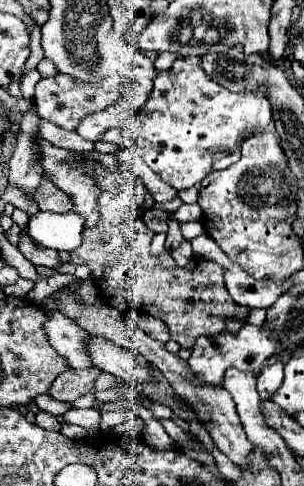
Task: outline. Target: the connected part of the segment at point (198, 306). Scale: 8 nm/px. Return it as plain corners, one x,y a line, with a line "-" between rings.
90,162
96,168
98,184
104,190
98,200
100,224
92,230
84,230
82,246
72,250
72,264
86,264
92,270
92,278
102,290
106,302
124,312
124,300
128,306
136,306
166,322
170,338
176,340
182,348
192,348
196,338
208,334
226,332
226,320
248,320
250,308
238,306
226,290
224,268
216,262
204,258
192,258
186,268
174,266
174,260
168,252
162,252
158,258
150,256
150,240
154,232
142,222
128,214
130,200
134,198
134,186
140,180
130,166
120,168
118,172
108,172
98,162

